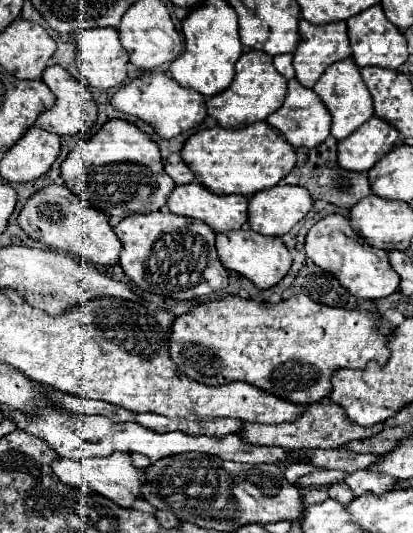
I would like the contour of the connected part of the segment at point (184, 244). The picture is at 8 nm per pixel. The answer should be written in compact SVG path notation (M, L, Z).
M159 210L155 214L133 214L123 218L113 230L123 244L119 260L123 272L145 292L187 302L213 292L209 282L203 280L205 268L213 266L221 274L227 274L217 258L215 232L199 220Z

